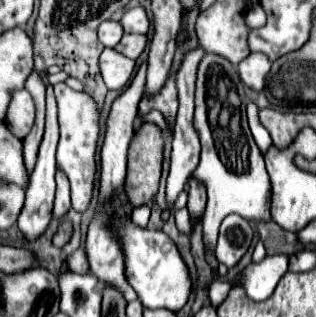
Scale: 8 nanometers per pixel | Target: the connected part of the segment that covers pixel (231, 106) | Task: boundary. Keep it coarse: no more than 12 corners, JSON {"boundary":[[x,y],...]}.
{"boundary":[[206,53],[194,125],[204,245],[226,215],[270,221],[272,185],[236,65]]}

